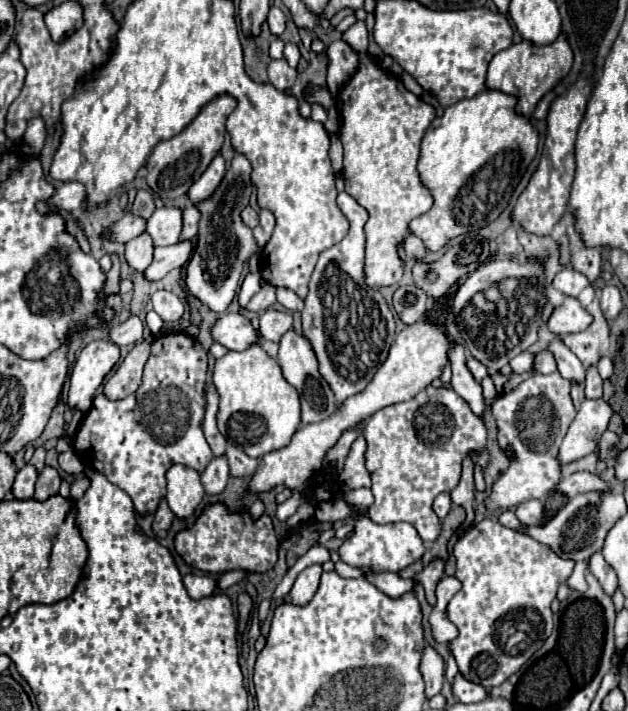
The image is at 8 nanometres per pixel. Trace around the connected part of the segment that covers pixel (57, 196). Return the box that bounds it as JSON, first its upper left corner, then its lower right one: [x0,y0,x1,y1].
[45,183,85,211]

